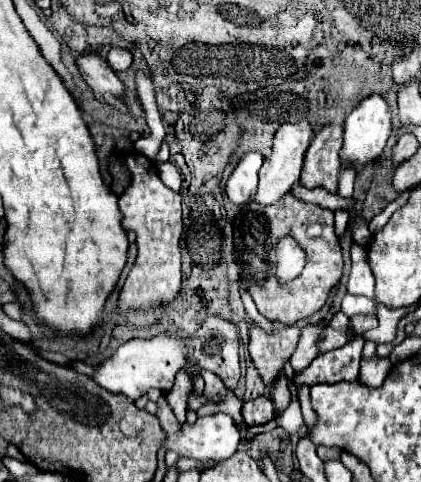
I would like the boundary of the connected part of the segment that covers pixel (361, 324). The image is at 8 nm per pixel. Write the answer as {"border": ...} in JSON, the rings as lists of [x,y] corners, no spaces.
{"border":[[[353,315],[349,319],[349,329],[355,333],[365,333],[369,329],[373,329],[377,325],[377,317],[375,315]]]}

